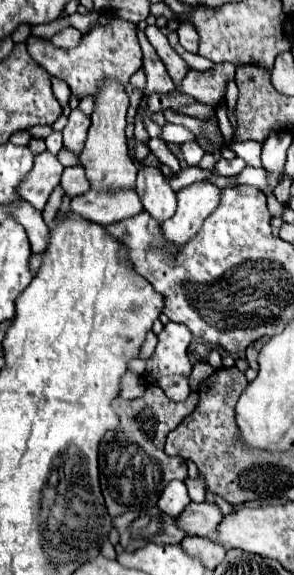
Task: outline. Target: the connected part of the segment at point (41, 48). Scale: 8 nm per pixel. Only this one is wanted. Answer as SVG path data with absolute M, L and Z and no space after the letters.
M111 19L111 23L103 27L103 31L91 29L83 35L75 49L59 49L59 47L53 47L50 41L33 37L33 35L27 39L27 49L29 49L29 55L41 67L45 67L51 75L63 79L71 87L71 91L79 97L95 95L97 93L95 89L103 77L117 79L119 83L125 85L131 79L131 75L141 69L141 47L137 41L137 25L123 19Z

